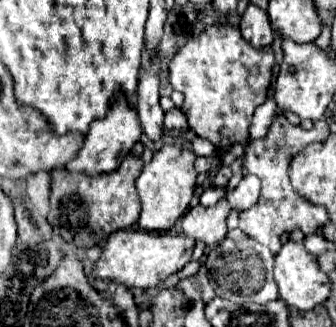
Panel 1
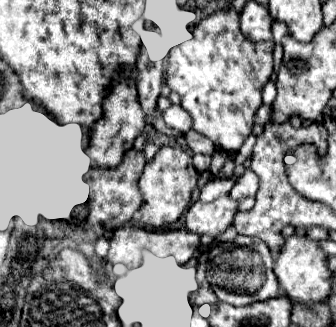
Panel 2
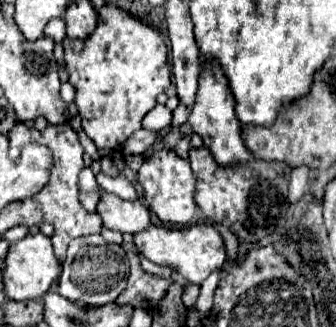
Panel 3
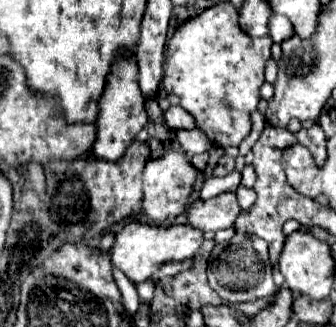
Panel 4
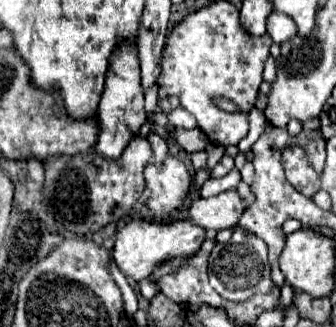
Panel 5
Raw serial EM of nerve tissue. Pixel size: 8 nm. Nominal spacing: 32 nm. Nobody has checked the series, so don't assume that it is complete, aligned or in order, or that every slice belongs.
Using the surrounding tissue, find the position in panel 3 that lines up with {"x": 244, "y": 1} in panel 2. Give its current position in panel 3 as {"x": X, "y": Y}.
{"x": 91, "y": 1}

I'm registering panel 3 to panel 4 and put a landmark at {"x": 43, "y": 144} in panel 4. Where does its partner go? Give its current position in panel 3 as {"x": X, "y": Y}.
{"x": 292, "y": 144}

